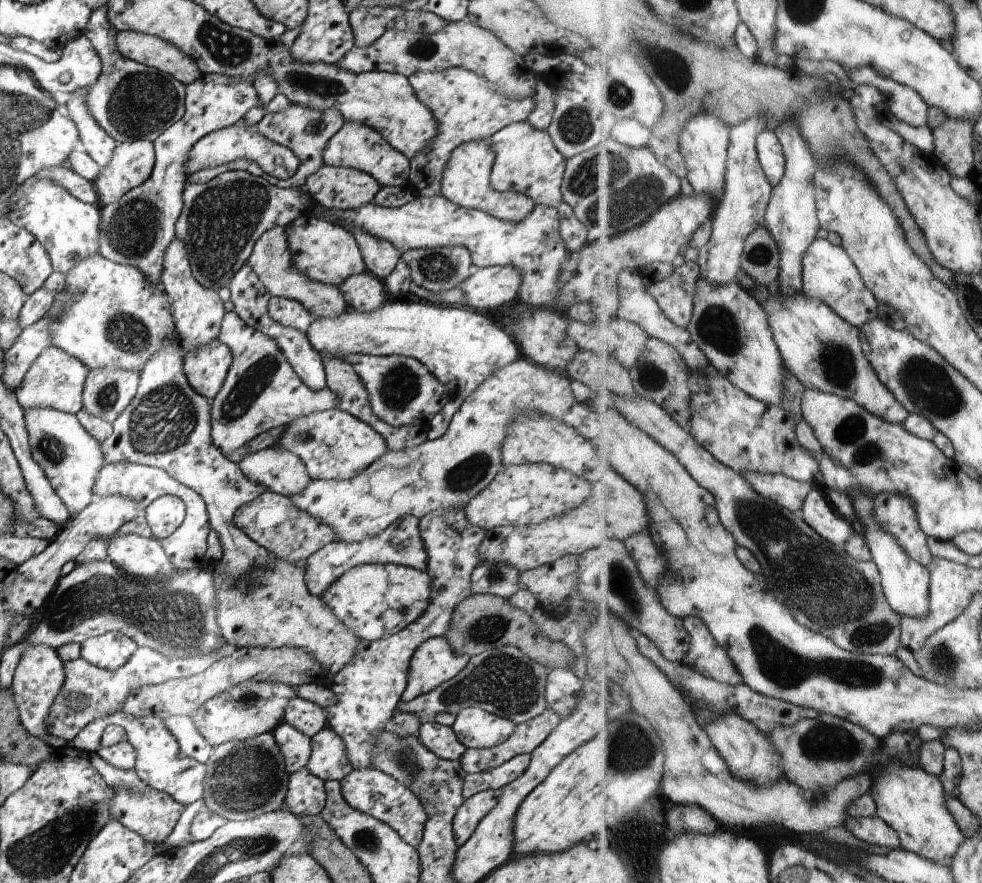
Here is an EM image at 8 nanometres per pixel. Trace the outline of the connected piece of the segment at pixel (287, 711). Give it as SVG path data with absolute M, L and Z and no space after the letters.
M294 697L283 710L283 722L291 724L296 730L312 738L327 726L327 713L313 702Z

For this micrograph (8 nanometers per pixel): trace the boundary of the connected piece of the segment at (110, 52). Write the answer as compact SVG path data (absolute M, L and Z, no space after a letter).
M106 5L91 11L85 35L100 57L102 70L98 80L87 90L87 109L118 144L144 137L154 140L184 116L185 86L157 68L123 57L116 48L115 34Z

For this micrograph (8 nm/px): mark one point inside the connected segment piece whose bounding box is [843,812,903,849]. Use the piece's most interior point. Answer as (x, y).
(875, 829)

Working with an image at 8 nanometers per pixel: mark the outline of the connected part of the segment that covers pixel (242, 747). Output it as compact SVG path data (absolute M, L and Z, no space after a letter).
M264 733L243 741L227 741L214 750L211 762L206 764L202 798L205 807L191 822L190 844L206 840L228 821L247 821L284 808L289 774L273 733Z

